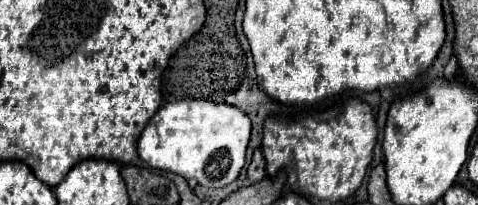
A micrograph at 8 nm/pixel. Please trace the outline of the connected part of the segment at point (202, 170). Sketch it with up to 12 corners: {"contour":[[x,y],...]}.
{"contour":[[213,101],[163,105],[137,141],[153,169],[225,187],[251,119]]}

